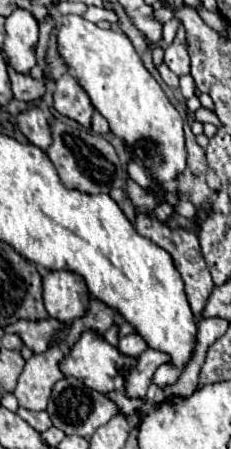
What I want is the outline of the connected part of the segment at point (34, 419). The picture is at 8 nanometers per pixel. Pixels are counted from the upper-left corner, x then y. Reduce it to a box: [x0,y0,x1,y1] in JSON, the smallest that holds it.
[17,407,51,431]

